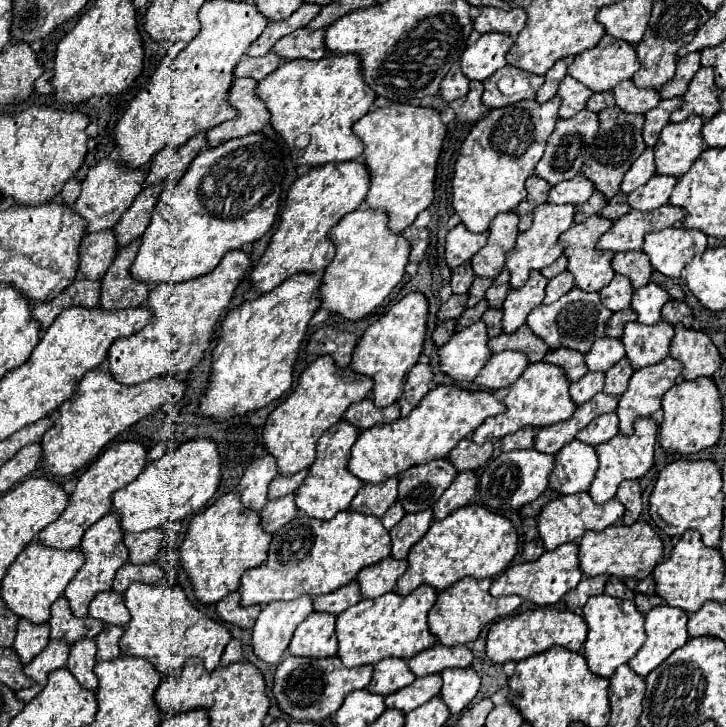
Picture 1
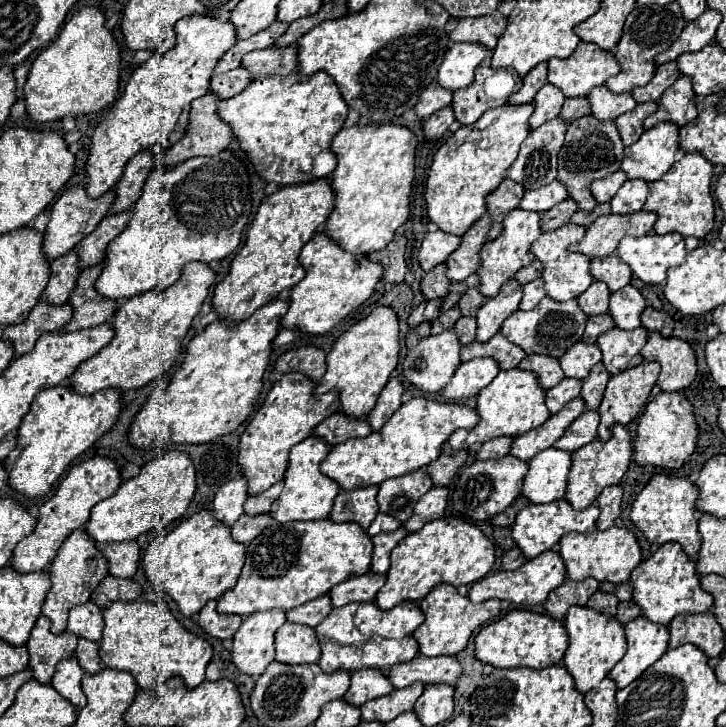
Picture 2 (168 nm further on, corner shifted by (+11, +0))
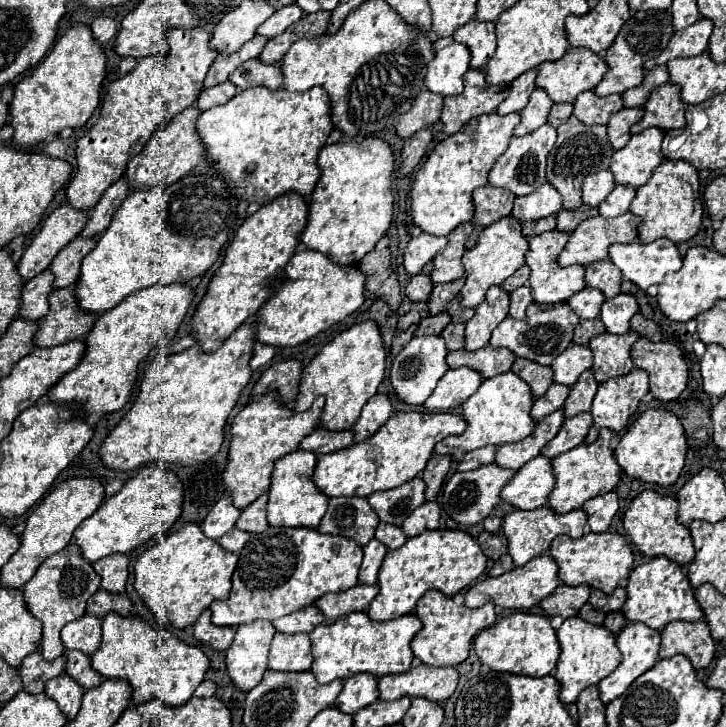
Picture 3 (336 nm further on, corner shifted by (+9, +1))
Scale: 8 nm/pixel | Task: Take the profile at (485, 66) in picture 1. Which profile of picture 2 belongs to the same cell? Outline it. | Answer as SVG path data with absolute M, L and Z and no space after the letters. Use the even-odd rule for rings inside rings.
M453 43L453 47L443 57L437 81L451 91L467 87L473 83L475 69L485 59L491 59L491 51L481 47L481 43Z

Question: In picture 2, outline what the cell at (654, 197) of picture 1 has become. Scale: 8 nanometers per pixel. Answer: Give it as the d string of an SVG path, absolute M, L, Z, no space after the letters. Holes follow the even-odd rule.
M629 179L611 199L611 211L619 215L641 211L647 195L649 195L649 183L645 183L643 179Z

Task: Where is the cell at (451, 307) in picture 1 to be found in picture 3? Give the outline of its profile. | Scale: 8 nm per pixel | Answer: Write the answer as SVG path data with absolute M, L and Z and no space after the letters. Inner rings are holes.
M417 302L411 306L411 310L399 318L399 324L397 324L397 330L407 330L411 324L419 324L423 318L427 318L429 312L427 312L427 304L425 302Z

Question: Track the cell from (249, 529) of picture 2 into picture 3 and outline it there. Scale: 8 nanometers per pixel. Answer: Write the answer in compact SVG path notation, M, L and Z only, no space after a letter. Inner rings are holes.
M233 528L233 530L229 530L225 536L221 536L217 542L219 542L219 546L221 546L223 550L239 552L239 550L243 548L243 544L247 542L247 538L249 538L247 532L241 532L241 530Z

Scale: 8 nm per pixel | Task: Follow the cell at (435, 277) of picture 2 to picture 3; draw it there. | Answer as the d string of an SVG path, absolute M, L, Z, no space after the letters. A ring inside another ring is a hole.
M431 264L423 266L423 270L419 274L415 274L407 286L405 286L405 294L413 300L413 302L419 302L419 300L427 300L429 294L431 294L431 288L433 288L433 282L431 282Z

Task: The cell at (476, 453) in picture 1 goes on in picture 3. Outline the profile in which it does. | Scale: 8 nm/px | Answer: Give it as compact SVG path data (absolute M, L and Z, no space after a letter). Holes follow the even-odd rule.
M433 454L423 470L423 482L425 482L425 498L435 500L437 492L443 486L443 480L451 468L451 456Z

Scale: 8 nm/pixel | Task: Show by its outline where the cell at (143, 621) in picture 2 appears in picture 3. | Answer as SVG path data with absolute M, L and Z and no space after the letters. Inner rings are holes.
M107 614L103 618L101 646L91 656L91 668L95 668L103 678L127 680L133 688L133 704L159 698L167 706L183 706L203 682L209 660L199 648L187 646L165 630L155 630L137 616L121 618L119 614Z

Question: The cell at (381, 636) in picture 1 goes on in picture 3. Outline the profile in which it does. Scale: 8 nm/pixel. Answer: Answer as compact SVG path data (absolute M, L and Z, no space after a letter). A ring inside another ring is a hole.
M353 612L337 620L325 620L309 634L313 654L311 672L315 674L319 684L329 684L337 678L347 680L359 672L367 672L377 678L407 672L413 660L409 642L419 628L421 622L415 614L405 614L387 622L375 622L365 612Z

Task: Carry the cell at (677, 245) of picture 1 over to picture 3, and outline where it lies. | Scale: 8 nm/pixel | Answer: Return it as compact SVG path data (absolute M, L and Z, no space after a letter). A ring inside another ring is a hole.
M667 238L651 244L611 244L609 258L623 274L623 280L633 282L641 290L661 284L665 274L675 272L681 266L681 254Z

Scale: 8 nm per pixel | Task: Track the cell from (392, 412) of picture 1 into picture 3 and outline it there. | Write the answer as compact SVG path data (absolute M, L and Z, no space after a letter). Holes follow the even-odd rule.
M315 428L307 438L303 438L299 448L321 456L321 454L331 454L331 452L349 448L351 444L353 444L353 432L351 430L347 430L347 432L329 432L325 428Z

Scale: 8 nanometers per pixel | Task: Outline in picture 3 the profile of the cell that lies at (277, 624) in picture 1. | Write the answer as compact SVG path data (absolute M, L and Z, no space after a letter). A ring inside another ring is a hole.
M267 620L237 628L235 640L225 654L227 674L237 690L249 692L259 684L267 670L267 654L273 636L275 628Z

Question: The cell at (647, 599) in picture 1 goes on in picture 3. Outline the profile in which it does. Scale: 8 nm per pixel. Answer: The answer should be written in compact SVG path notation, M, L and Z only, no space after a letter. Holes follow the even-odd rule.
M611 612L611 614L605 618L605 622L603 622L603 626L605 626L607 630L611 630L613 634L617 634L625 624L627 624L627 620L625 620L625 616L623 616L621 612Z

